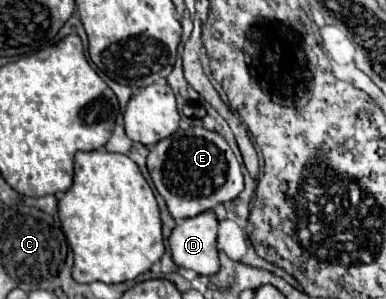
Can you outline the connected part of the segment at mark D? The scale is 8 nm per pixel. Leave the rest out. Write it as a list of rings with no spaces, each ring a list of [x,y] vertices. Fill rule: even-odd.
[[[212,210],[186,218],[168,238],[172,260],[178,268],[190,268],[200,276],[214,276],[220,270],[216,250],[216,216]]]

